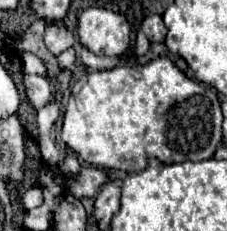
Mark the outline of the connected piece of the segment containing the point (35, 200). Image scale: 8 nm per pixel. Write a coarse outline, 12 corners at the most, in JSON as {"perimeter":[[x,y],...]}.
{"perimeter":[[30,187],[22,197],[26,211],[40,207],[40,187]]}

